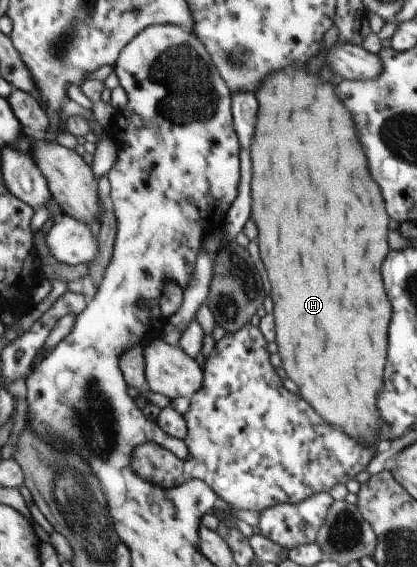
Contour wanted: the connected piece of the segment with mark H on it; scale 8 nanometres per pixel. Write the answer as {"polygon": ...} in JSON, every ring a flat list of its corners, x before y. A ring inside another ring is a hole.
{"polygon":[[288,67,286,71,276,71,264,79,264,83,256,89,256,99,260,101,260,117,256,115,254,135,248,149,252,161,252,221,258,227,258,249,264,269,270,279,272,287,272,303,274,303,274,317,276,317,276,345,278,345,281,366,289,379,298,385,300,395,328,419,328,423,336,423,336,427,344,427,351,438,365,442,377,442,380,439,382,420,376,415,376,391,382,387,382,369,386,361,386,331,390,323,390,303,382,291,380,279,380,263,388,253,386,245,386,231,388,231,388,215,384,211,384,203,380,197,378,185,370,179,366,171,366,159,362,147,356,139,356,131,346,107,334,93,334,85,330,81,322,81,318,75,310,75,304,67]]}

